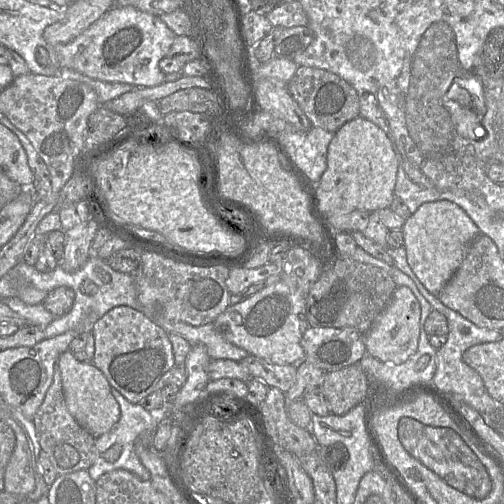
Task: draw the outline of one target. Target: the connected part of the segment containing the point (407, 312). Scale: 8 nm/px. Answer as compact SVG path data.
M397 286L387 306L364 334L366 352L382 362L405 362L418 348L420 317L420 304L414 294L406 286Z

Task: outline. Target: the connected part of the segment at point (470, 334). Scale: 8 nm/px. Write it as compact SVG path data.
M404 246L399 248L385 248L387 253L393 258L394 266L411 278L421 295L429 302L434 310L439 311L447 318L449 329L447 341L436 351L436 371L430 383L451 398L452 401L464 401L468 406L481 413L483 417L491 417L491 419L497 418L499 410L503 404L490 396L480 375L463 362L462 354L473 345L495 342L502 339L503 336L500 330L479 327L464 318L460 313L445 306L438 297L429 292L429 290L427 290L420 280L414 275L407 262Z

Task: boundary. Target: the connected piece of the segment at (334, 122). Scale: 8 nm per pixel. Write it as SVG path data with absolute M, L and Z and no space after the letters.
M298 66L287 89L312 127L336 132L344 123L359 116L360 105L356 90L340 76L327 70Z

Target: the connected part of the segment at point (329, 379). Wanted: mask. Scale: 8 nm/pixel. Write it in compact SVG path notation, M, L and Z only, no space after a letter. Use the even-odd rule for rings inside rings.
M359 363L340 370L327 372L319 386L329 410L335 415L345 415L363 402L370 377Z

